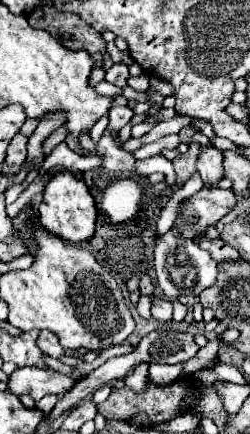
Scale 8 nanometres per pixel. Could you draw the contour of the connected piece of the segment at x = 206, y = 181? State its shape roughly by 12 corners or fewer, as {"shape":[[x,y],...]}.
{"shape":[[203,148],[197,172],[203,188],[223,178],[223,154]]}

